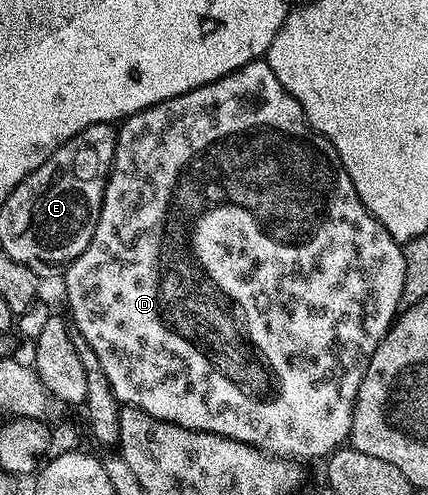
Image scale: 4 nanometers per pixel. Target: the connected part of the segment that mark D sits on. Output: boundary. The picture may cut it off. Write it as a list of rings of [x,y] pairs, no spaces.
[[[253,59],[248,65],[236,69],[208,85],[200,85],[188,93],[160,101],[148,109],[138,111],[135,115],[121,120],[114,140],[114,162],[110,164],[110,173],[106,176],[106,192],[100,209],[100,221],[96,221],[96,233],[92,233],[92,241],[88,245],[88,249],[84,249],[84,253],[80,253],[80,257],[73,259],[65,268],[66,303],[70,306],[71,316],[69,315],[69,318],[72,320],[73,330],[82,335],[88,345],[92,345],[92,353],[96,353],[96,357],[100,361],[100,369],[104,369],[104,373],[108,377],[108,385],[112,385],[112,393],[116,393],[119,404],[127,407],[138,407],[144,413],[148,413],[160,421],[175,423],[184,429],[223,435],[279,457],[291,457],[299,461],[318,458],[321,460],[323,457],[333,455],[349,440],[354,402],[358,396],[360,381],[368,369],[368,361],[372,361],[372,353],[376,353],[380,341],[388,333],[391,323],[394,322],[403,306],[402,294],[404,293],[406,263],[402,250],[403,244],[397,243],[388,233],[388,229],[384,229],[384,225],[380,225],[380,221],[376,221],[376,217],[366,208],[364,201],[360,201],[360,197],[356,193],[356,185],[352,185],[352,177],[348,177],[348,169],[344,169],[336,149],[332,149],[329,141],[306,122],[304,109],[300,109],[296,97],[292,97],[292,93],[288,93],[288,89],[284,89],[284,85],[280,85],[280,81],[276,81],[276,73],[272,73],[268,64],[262,59]]]

